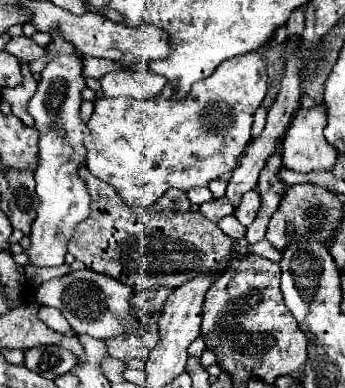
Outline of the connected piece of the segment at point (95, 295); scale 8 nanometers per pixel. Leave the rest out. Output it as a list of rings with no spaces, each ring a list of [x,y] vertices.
[[[82,269],[72,271],[60,279],[50,279],[42,283],[36,291],[36,303],[60,309],[60,313],[66,317],[66,321],[78,335],[86,333],[96,339],[110,339],[128,331],[136,331],[136,323],[130,317],[130,295],[132,289],[128,285],[108,275]]]

